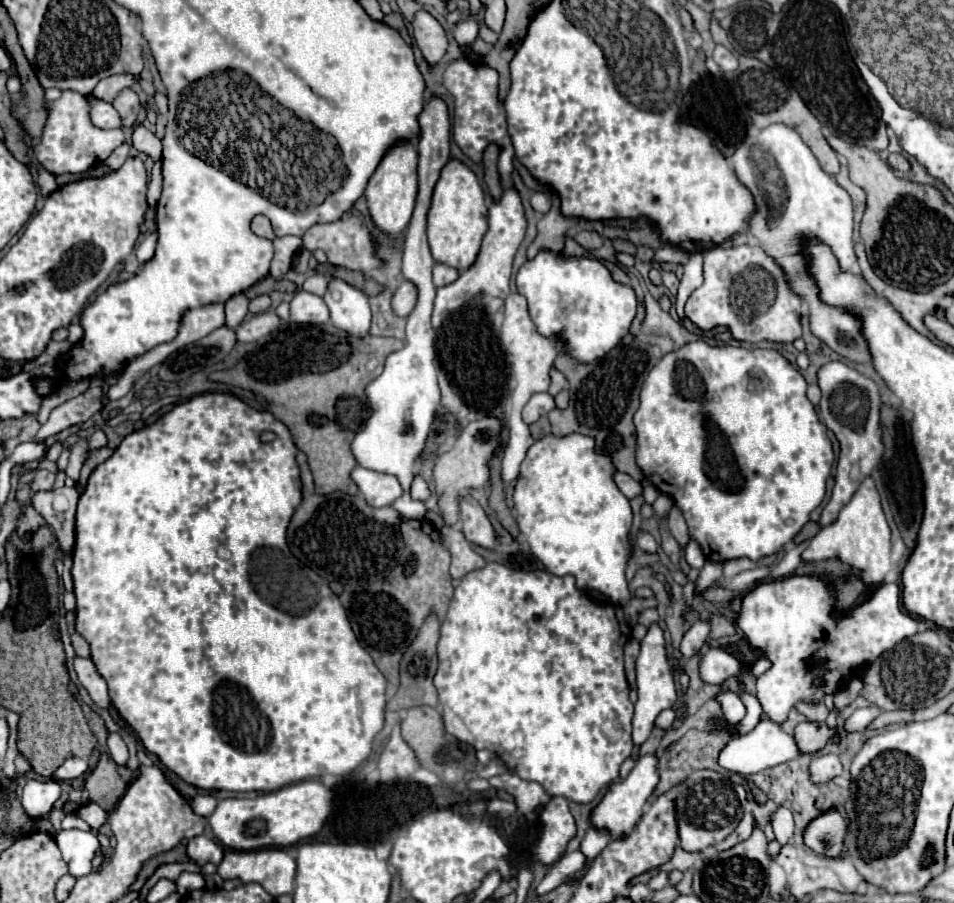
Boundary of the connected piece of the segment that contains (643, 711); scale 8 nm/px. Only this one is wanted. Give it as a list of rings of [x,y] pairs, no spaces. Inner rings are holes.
[[[658,625],[648,627],[648,635],[642,639],[642,649],[636,659],[636,687],[638,687],[638,701],[634,705],[634,719],[632,719],[632,741],[634,745],[642,745],[654,727],[654,719],[666,707],[672,707],[676,701],[676,685],[674,685],[674,671],[666,659],[666,641],[664,633]]]

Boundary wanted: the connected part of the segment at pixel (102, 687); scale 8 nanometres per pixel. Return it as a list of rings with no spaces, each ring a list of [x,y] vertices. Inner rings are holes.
[[[74,657],[74,669],[78,673],[80,683],[86,687],[86,691],[90,693],[92,701],[98,707],[110,707],[110,697],[108,697],[108,689],[106,689],[106,681],[102,679],[102,675],[96,671],[96,665],[92,663],[92,659],[82,659],[82,657]]]

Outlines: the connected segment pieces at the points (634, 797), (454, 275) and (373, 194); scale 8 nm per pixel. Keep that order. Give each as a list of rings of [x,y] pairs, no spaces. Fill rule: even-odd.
[[[656,753],[640,755],[640,759],[636,761],[636,767],[630,771],[630,775],[626,779],[618,781],[618,783],[612,783],[608,793],[600,801],[600,805],[592,811],[592,825],[608,829],[614,839],[618,839],[622,835],[628,835],[634,829],[634,823],[638,823],[638,819],[642,815],[642,809],[644,809],[648,797],[654,793],[658,781],[660,781],[658,755]]]
[[[440,263],[434,265],[434,285],[444,287],[458,279],[458,271],[450,271],[450,267],[442,267]]]
[[[398,143],[386,153],[386,157],[378,165],[376,173],[368,181],[368,187],[366,187],[368,211],[372,217],[372,223],[384,235],[400,237],[410,223],[410,217],[414,211],[414,201],[416,201],[416,189],[418,189],[416,163],[418,163],[418,153],[414,151],[414,145],[412,143]]]

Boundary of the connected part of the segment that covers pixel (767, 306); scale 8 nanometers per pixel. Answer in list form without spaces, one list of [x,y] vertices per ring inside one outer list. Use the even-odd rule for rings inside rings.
[[[734,245],[730,249],[712,247],[702,253],[704,257],[704,283],[690,295],[686,301],[686,315],[692,323],[696,323],[700,329],[712,329],[716,325],[730,327],[734,339],[758,343],[762,339],[768,341],[780,341],[780,343],[792,343],[794,339],[802,337],[801,313],[808,311],[804,299],[798,299],[788,289],[786,273],[770,259],[762,247],[758,245]]]

